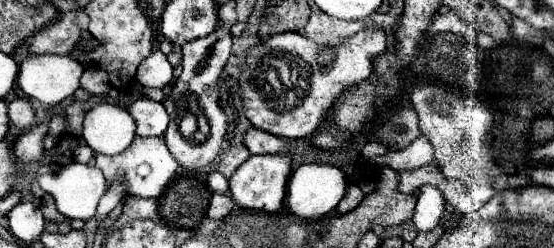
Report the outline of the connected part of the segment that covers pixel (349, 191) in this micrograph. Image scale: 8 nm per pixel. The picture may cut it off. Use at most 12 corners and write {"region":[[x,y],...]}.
{"region":[[357,185],[345,189],[337,213],[353,211],[361,203],[363,191]]}

